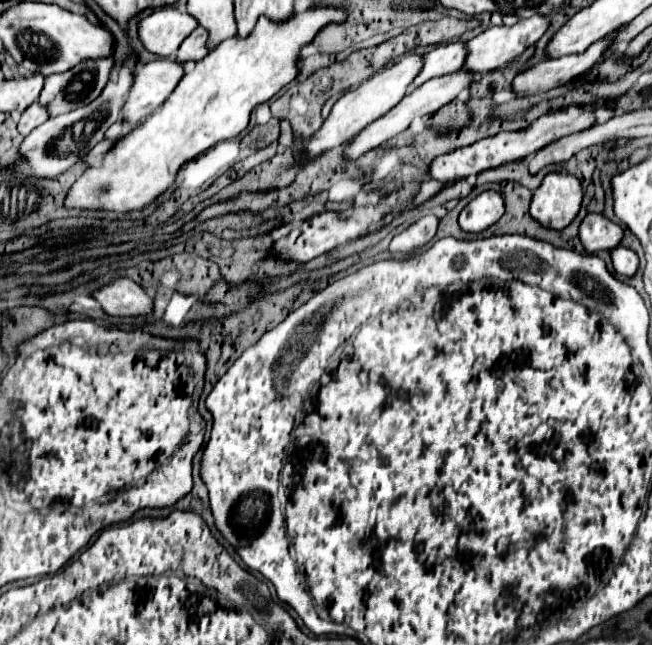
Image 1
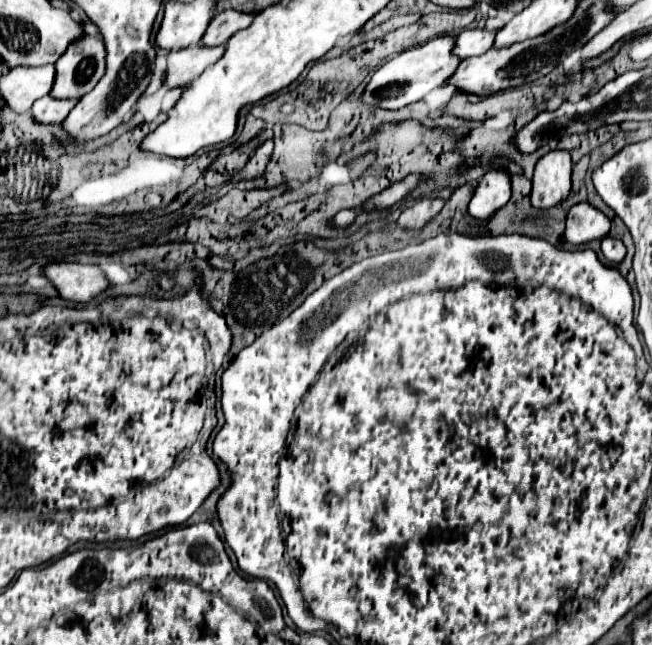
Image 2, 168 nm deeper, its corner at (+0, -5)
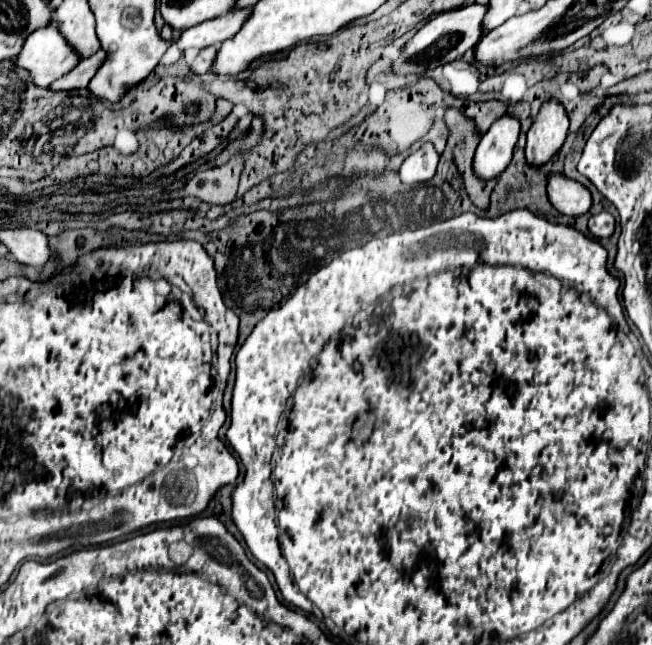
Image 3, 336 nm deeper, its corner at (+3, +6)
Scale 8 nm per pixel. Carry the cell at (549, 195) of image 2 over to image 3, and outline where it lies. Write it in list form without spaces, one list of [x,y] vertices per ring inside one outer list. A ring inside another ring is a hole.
[[[556,98],[542,102],[540,112],[528,130],[526,160],[534,166],[546,164],[560,150],[566,134],[568,114],[564,106]]]

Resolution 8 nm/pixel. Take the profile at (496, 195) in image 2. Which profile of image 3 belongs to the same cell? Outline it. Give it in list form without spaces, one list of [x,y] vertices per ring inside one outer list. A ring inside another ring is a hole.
[[[500,116],[500,120],[496,120],[492,128],[482,134],[474,158],[474,172],[482,180],[496,178],[504,172],[512,160],[512,150],[518,142],[518,134],[520,122],[516,116]]]

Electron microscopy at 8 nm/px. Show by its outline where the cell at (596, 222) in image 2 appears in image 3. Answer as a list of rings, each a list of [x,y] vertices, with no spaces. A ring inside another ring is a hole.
[[[550,174],[548,176],[548,200],[552,206],[568,216],[578,216],[588,212],[592,198],[590,192],[576,180],[560,174]]]

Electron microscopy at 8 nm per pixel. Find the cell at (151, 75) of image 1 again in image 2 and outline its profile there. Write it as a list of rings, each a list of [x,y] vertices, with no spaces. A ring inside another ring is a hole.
[[[225,45],[219,47],[187,47],[181,51],[171,51],[167,57],[165,67],[165,87],[185,87],[189,81],[193,81],[203,69],[207,69],[211,63],[215,63],[225,51]]]

